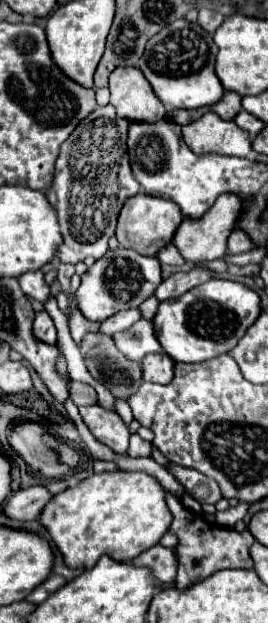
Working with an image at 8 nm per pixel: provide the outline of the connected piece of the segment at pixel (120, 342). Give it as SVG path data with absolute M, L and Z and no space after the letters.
M140 319L126 331L114 335L114 343L130 361L136 361L136 363L140 363L150 353L162 351L154 335L154 325L152 321L146 321L146 319Z

